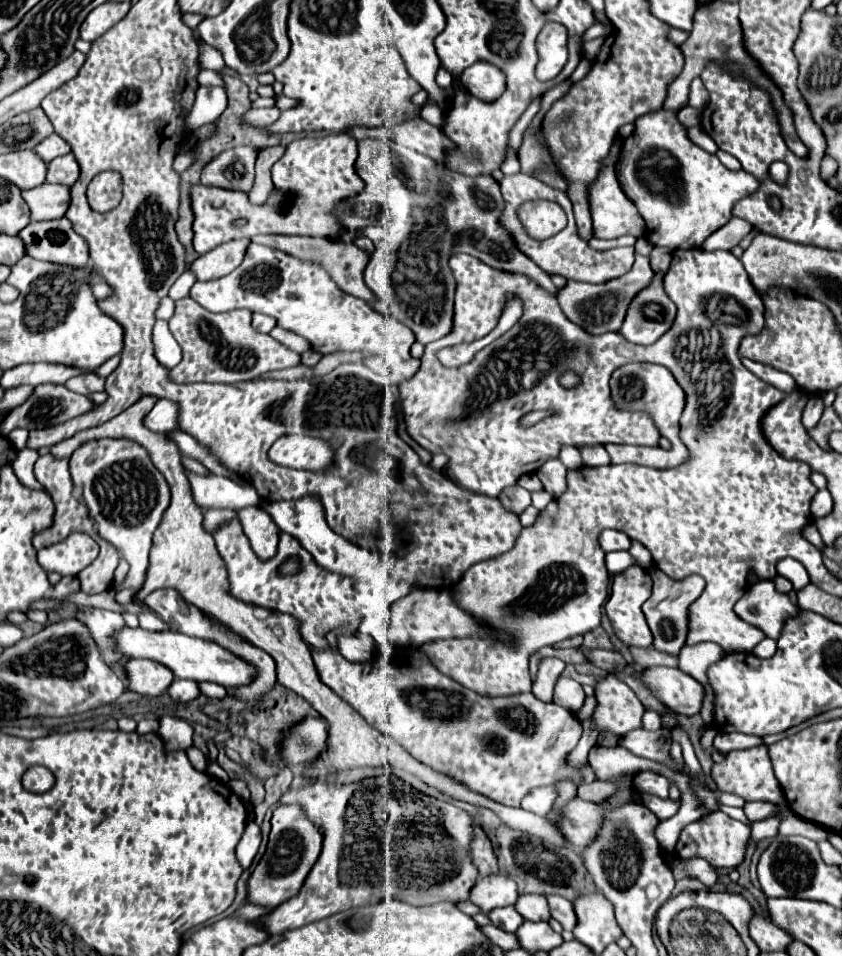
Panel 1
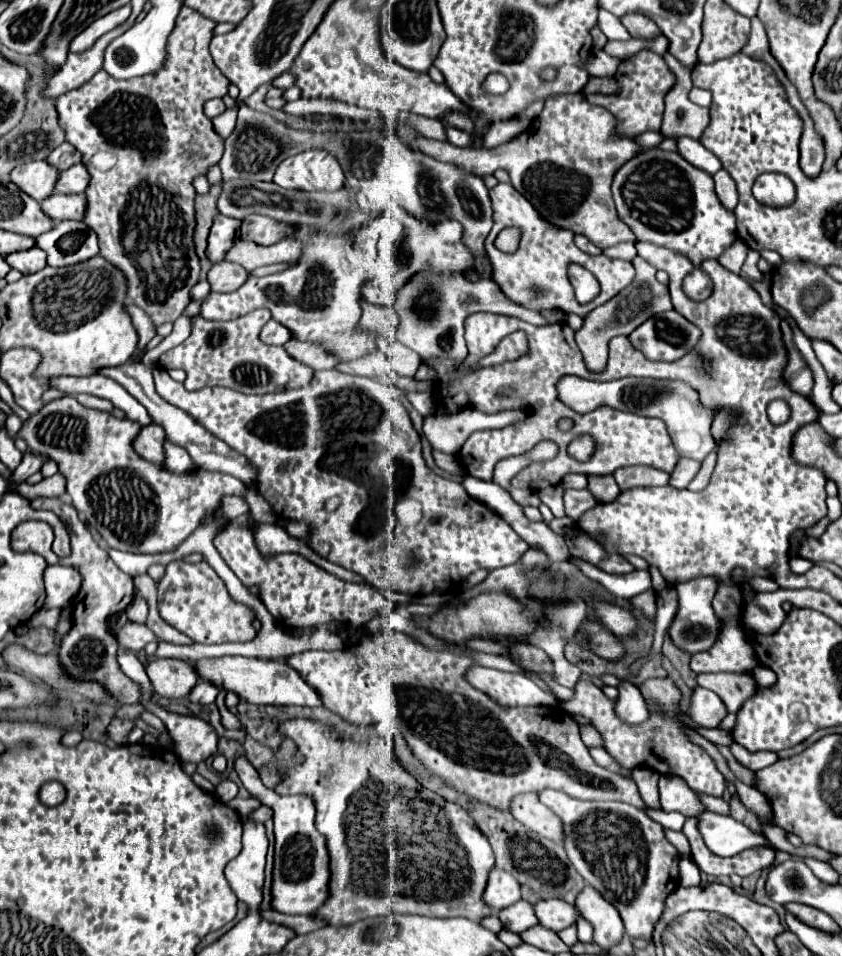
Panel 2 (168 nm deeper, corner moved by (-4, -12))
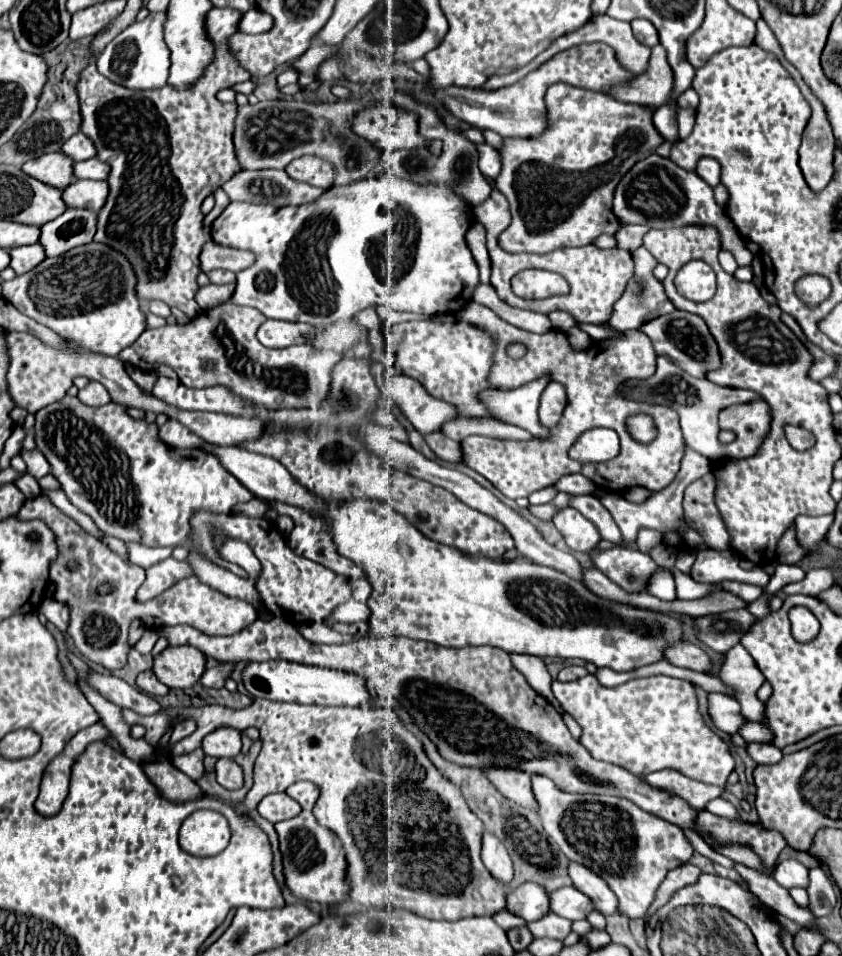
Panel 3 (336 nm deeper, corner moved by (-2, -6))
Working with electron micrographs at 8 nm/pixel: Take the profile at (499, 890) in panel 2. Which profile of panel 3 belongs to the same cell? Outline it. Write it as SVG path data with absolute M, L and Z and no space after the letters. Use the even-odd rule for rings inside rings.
M489 832L483 834L481 858L483 858L485 868L491 872L491 876L495 880L503 882L503 886L507 888L509 882L513 880L513 864L511 864L511 858L509 858L505 846Z

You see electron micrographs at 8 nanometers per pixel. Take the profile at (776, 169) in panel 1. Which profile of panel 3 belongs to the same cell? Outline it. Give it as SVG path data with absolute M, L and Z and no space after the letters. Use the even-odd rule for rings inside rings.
M649 154L639 160L619 182L613 196L613 214L625 224L641 224L647 228L669 230L683 226L713 226L719 232L721 250L729 250L739 266L751 264L753 254L745 248L741 234L737 232L731 218L713 198L711 186L703 182L695 172L683 170L671 158L663 158L659 154Z

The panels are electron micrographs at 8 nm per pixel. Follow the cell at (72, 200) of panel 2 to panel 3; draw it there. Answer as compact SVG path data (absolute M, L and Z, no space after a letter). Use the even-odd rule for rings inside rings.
M77 180L63 188L63 202L71 208L87 208L97 212L107 198L107 182L97 180Z

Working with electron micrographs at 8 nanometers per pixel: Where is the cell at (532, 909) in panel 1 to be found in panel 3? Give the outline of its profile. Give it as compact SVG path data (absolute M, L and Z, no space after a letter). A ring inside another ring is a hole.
M573 886L549 892L549 898L551 898L551 912L567 920L583 920L593 910L591 900Z

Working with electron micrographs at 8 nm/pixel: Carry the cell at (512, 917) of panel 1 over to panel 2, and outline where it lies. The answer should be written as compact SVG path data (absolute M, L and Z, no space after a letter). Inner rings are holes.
M519 900L515 904L511 904L509 908L503 908L497 912L499 920L505 924L505 928L521 934L525 932L527 928L535 926L539 920L535 916L535 910L533 910L533 904L525 902L525 900Z

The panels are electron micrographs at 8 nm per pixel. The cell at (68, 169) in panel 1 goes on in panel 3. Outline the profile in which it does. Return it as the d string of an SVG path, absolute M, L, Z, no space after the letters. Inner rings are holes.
M95 158L73 164L73 178L75 180L79 180L79 178L87 178L87 180L103 180L103 178L107 178L107 176L99 176L99 174L109 174L109 166L105 162L95 160Z

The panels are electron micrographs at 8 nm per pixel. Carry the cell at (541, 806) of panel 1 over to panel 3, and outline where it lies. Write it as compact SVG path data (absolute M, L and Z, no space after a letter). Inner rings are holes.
M531 776L531 780L533 780L533 794L539 802L539 816L547 834L557 842L561 852L571 862L587 866L607 882L607 886L615 892L619 900L619 912L629 920L645 916L649 904L655 898L655 890L659 888L667 872L685 864L693 854L693 848L679 826L669 824L663 818L651 816L649 812L641 810L627 798L599 796L599 794L567 794L559 790L555 782L551 782L547 776Z

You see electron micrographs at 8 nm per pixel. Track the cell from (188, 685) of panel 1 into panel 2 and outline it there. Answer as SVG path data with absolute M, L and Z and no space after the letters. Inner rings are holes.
M199 680L197 682L197 686L191 690L191 694L189 694L189 700L191 702L199 702L199 704L213 704L215 702L215 698L217 698L217 688L211 684L211 682L207 682L207 680Z

